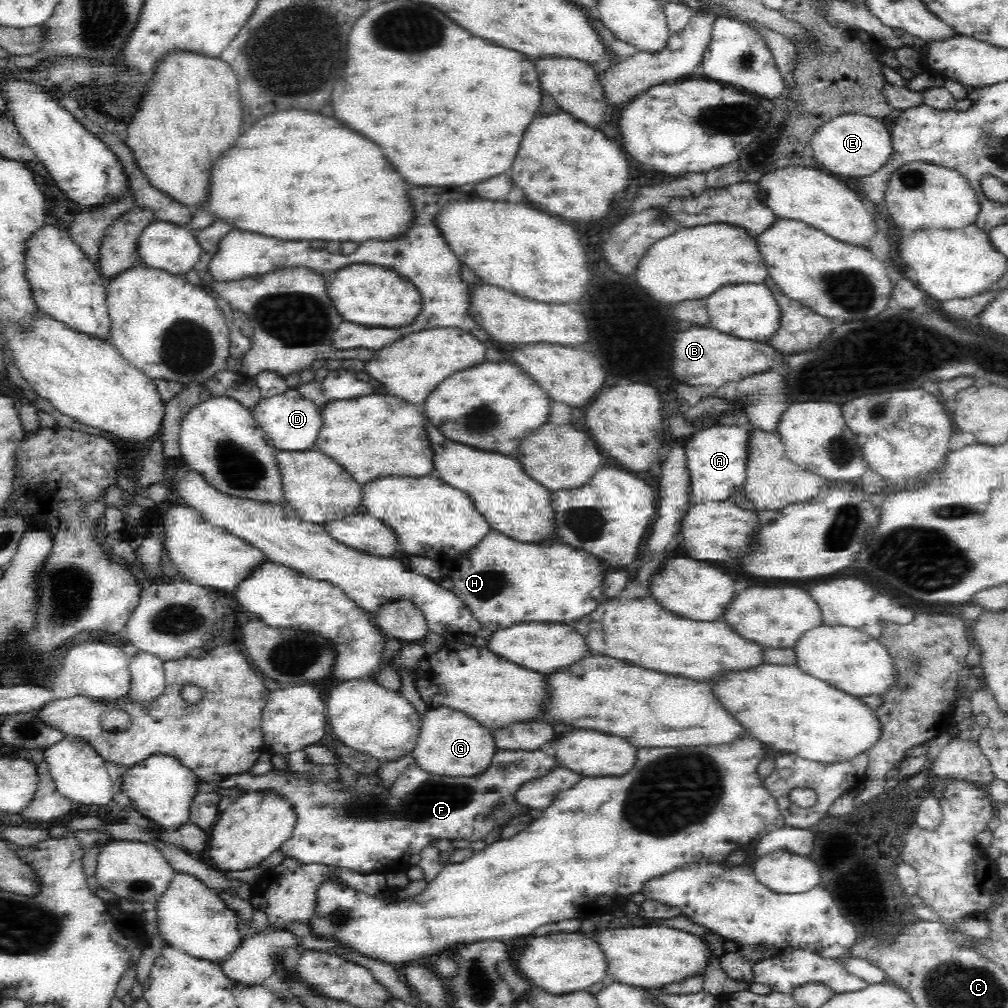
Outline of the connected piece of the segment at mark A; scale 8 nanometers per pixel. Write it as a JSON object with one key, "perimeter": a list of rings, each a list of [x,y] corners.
{"perimeter":[[[710,425],[710,428],[696,430],[684,439],[684,444],[681,444],[684,449],[684,468],[694,502],[727,500],[733,489],[742,485],[746,476],[747,438],[748,432],[738,426]]]}

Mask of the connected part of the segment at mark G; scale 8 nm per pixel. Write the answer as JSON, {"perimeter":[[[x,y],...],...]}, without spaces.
{"perimeter":[[[450,708],[428,710],[420,721],[422,726],[418,726],[420,730],[416,730],[418,736],[412,754],[415,764],[424,768],[426,772],[470,777],[482,773],[482,770],[488,766],[488,760],[492,758],[494,752],[490,730],[470,720],[464,712]]]}

